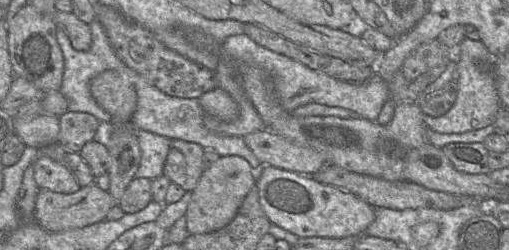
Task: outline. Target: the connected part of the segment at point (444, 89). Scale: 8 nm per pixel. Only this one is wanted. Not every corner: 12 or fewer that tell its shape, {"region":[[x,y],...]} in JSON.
{"region":[[451,61],[443,74],[417,97],[431,117],[445,115],[454,105],[459,69]]}

